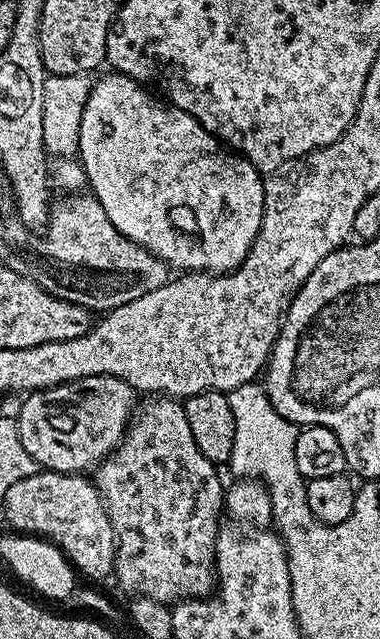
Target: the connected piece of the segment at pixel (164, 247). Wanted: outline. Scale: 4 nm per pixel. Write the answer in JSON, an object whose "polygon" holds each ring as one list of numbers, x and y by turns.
{"polygon":[[110,75,92,83,85,114,81,114,77,159,87,175,90,195,101,202,101,210,109,214,109,222,125,238,137,242,172,269,212,274,234,272,259,233,264,177,185,110,168,106,162,99,154,100,147,93,150,91,130,76]]}

